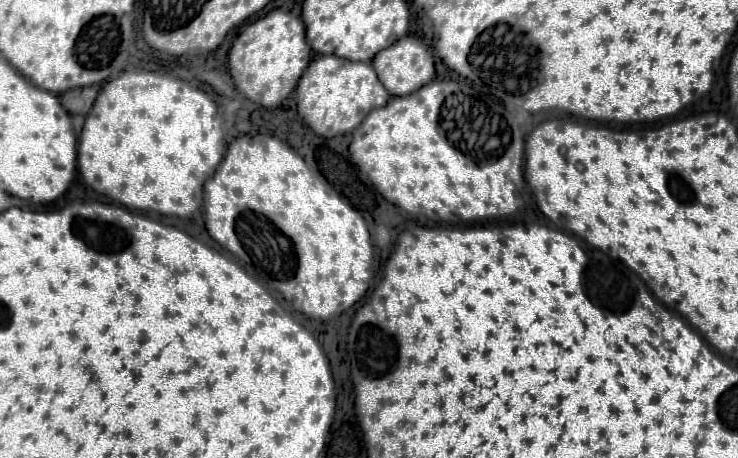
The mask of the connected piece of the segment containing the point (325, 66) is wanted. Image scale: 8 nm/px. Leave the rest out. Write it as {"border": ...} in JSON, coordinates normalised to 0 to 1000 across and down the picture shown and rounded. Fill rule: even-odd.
{"border":[[[454,120],[427,124],[416,142],[411,168],[405,172],[405,186],[400,190],[402,247],[435,299],[476,290],[481,273],[486,273],[486,264],[492,264],[492,255],[497,251],[497,238],[508,238],[508,229],[522,229],[527,212],[530,207],[511,172],[503,138],[470,133]]]}

